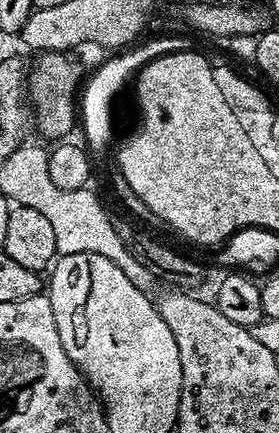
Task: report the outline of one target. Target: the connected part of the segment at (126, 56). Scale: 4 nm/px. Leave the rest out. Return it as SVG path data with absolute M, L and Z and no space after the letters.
M182 36L180 38L162 38L141 46L113 55L116 57L106 61L93 74L89 82L87 79L83 87L80 96L80 124L82 128L84 126L85 147L93 157L100 155L107 148L112 138L112 108L114 100L121 92L128 78L130 80L149 61L168 55L171 52L189 51L192 44L186 37Z

